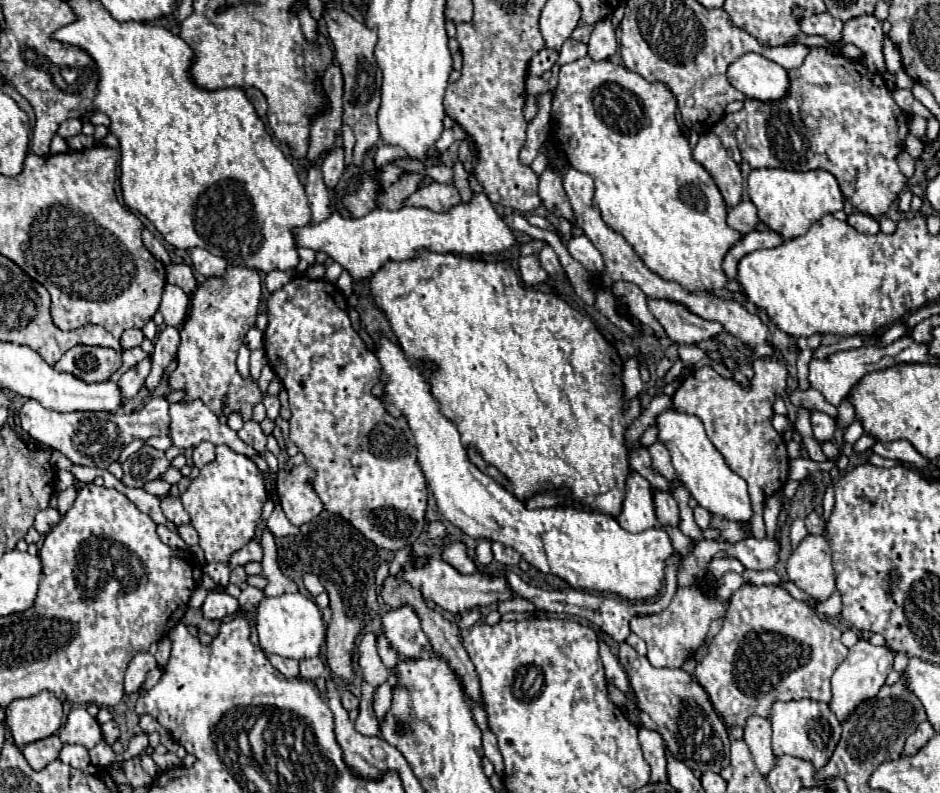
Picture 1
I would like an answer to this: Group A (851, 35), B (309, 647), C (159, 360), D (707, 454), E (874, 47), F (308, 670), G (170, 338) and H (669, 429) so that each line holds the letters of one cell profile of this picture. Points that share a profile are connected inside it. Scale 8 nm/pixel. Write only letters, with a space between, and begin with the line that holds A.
A E
B
C G
D H
F

